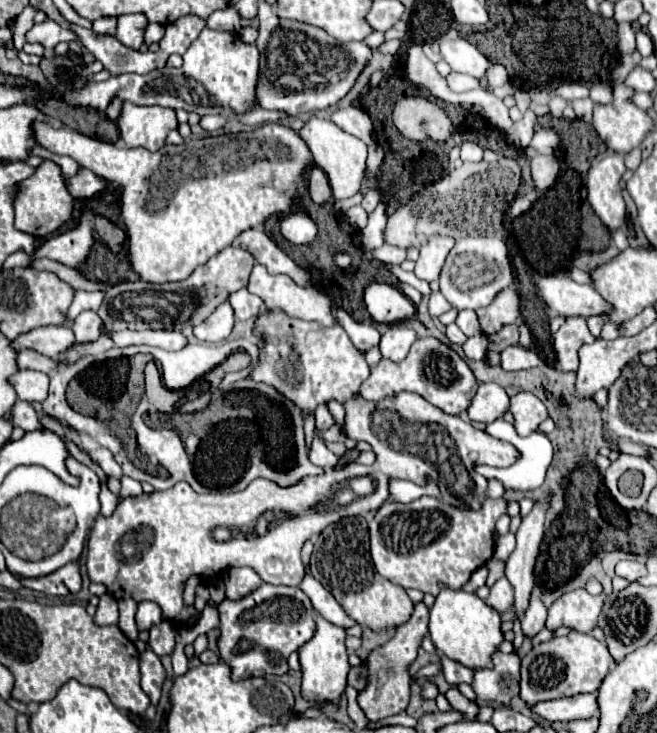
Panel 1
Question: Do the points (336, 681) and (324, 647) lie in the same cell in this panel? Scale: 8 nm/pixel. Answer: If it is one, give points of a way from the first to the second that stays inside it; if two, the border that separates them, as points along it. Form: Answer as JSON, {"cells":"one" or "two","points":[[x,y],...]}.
{"cells":"one","points":[[331,673]]}

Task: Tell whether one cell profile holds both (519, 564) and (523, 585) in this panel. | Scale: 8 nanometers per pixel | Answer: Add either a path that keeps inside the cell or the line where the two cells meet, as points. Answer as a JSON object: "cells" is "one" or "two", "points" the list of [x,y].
{"cells":"one","points":[[525,575]]}

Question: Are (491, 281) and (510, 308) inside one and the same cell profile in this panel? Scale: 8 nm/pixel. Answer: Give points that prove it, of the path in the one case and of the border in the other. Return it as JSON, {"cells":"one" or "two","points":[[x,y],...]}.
{"cells":"two","points":[[476,311],[478,308],[493,304],[500,292],[516,284]]}

